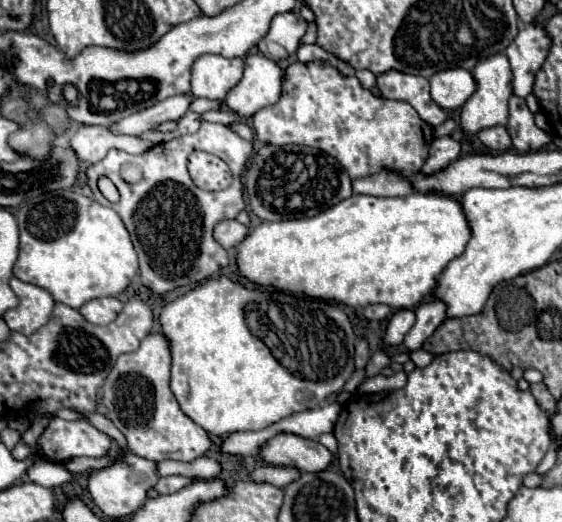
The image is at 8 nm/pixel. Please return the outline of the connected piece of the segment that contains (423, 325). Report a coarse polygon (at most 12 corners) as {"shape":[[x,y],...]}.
{"shape":[[426,301],[416,309],[416,323],[404,345],[418,351],[446,321],[446,303]]}

